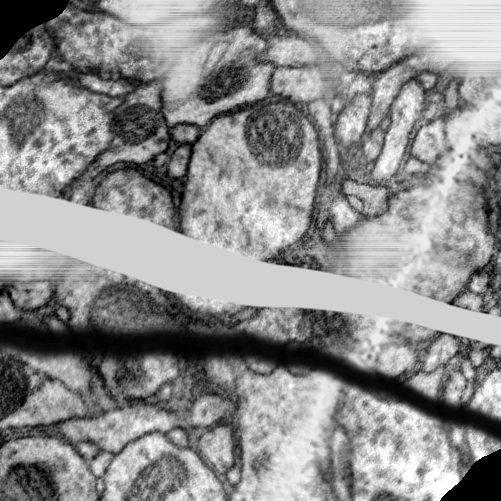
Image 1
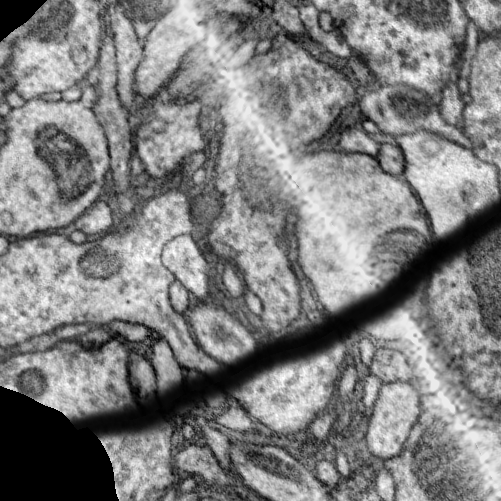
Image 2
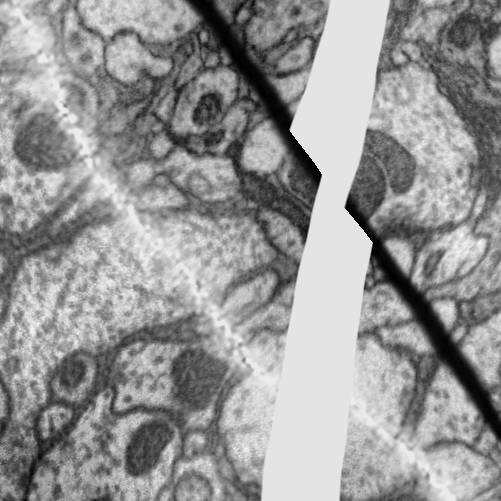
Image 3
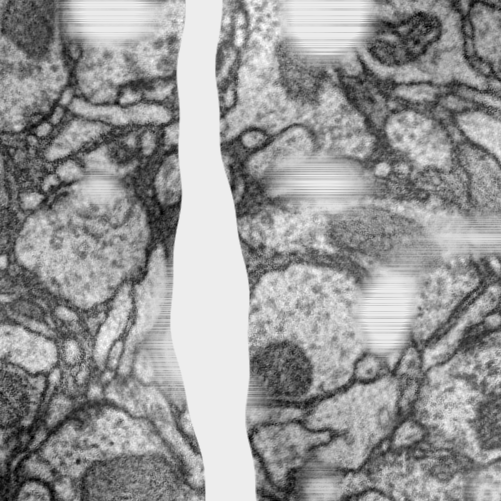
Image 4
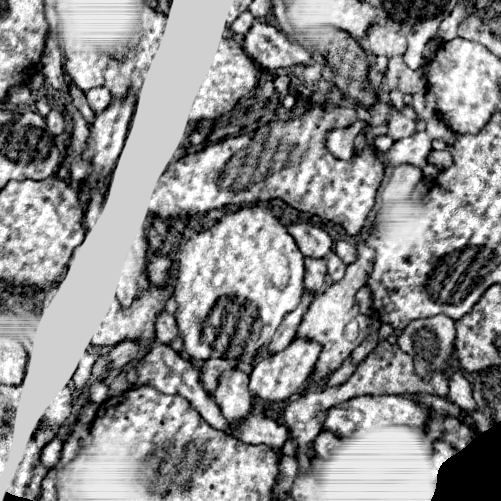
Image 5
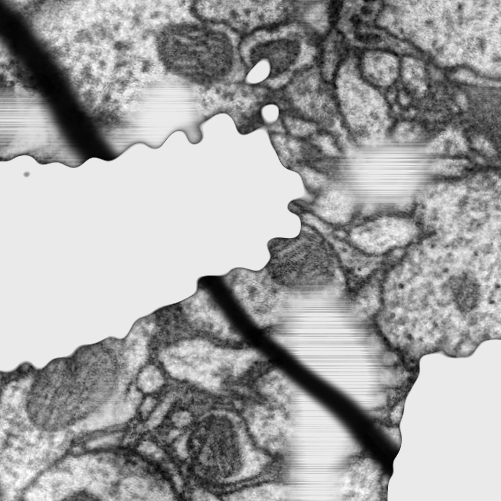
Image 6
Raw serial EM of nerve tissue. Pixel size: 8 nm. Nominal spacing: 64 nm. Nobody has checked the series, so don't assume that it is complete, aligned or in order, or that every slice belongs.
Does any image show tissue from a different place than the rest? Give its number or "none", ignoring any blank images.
3

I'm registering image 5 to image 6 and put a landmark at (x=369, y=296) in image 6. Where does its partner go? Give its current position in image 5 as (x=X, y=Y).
(x=178, y=380)

